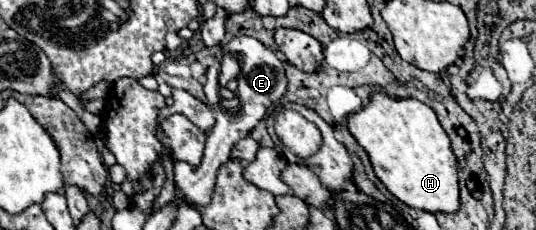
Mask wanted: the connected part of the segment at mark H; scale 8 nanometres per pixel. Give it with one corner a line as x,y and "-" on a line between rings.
374,92
368,104
348,116
348,130
356,138
370,158
370,164
380,182
404,204
426,212
456,212
460,206
460,190
456,176
456,158
450,148
450,140
440,126
434,110
414,98
392,98
384,92

